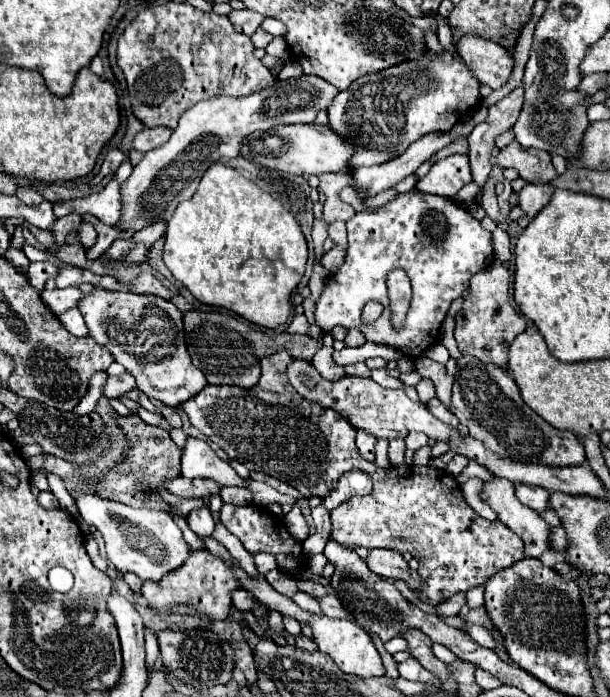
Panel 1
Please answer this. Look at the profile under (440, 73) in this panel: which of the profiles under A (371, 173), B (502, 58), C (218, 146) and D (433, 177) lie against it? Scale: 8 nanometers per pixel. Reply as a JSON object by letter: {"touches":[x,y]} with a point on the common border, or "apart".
{"A":{"touches":[417,140]},"B":{"touches":[468,69]},"C":{"touches":[333,100]},"D":"apart"}

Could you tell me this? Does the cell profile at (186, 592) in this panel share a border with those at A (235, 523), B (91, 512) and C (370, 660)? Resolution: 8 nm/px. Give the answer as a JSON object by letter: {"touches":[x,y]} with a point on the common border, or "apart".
{"A":"apart","B":{"touches":[169,571]},"C":{"touches":[228,563]}}

